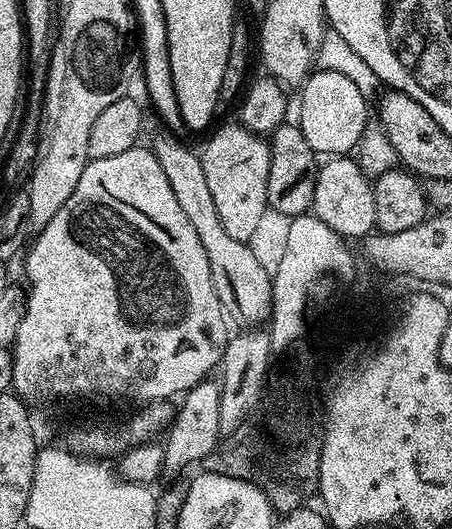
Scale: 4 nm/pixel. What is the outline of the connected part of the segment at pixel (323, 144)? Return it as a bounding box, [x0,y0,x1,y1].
[297,69,368,156]

